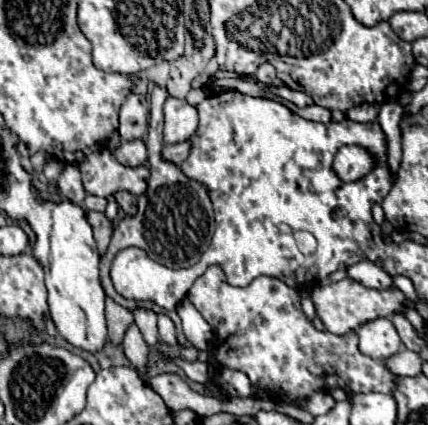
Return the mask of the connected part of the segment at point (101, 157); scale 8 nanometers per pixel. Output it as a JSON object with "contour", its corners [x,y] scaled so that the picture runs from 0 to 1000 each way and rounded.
{"contour":[[[250,348],[234,351],[199,369],[187,384],[192,431],[210,459],[252,464],[280,445],[304,449],[313,459],[332,459],[341,449],[341,393],[294,393],[266,374]]]}

